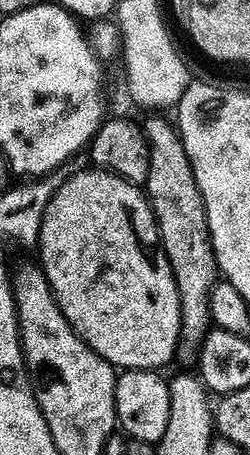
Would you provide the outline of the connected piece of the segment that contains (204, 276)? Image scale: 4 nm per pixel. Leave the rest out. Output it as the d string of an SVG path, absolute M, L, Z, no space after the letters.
M160 115L149 117L152 118L142 125L148 138L146 196L151 212L156 212L156 225L160 228L159 244L168 256L180 296L180 340L176 343L174 355L178 361L188 361L197 356L200 344L213 324L210 295L218 280L218 266L212 250L212 235L208 232L204 200L198 191L184 144L180 142L180 134L171 120L163 121Z

